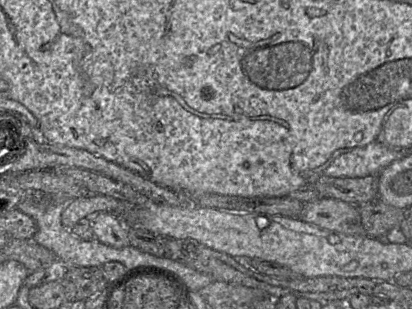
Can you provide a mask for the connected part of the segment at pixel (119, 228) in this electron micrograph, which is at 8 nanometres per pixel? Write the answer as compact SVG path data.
M100 212L90 218L94 238L114 248L129 246L128 228L115 215Z

